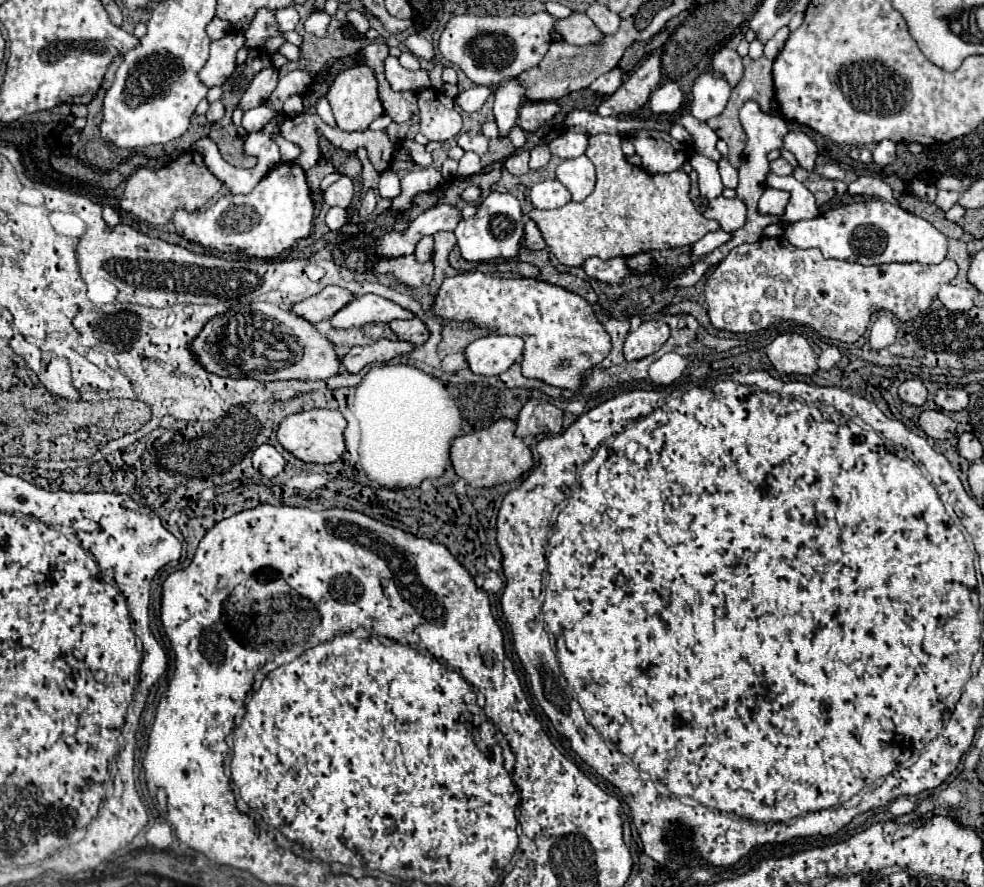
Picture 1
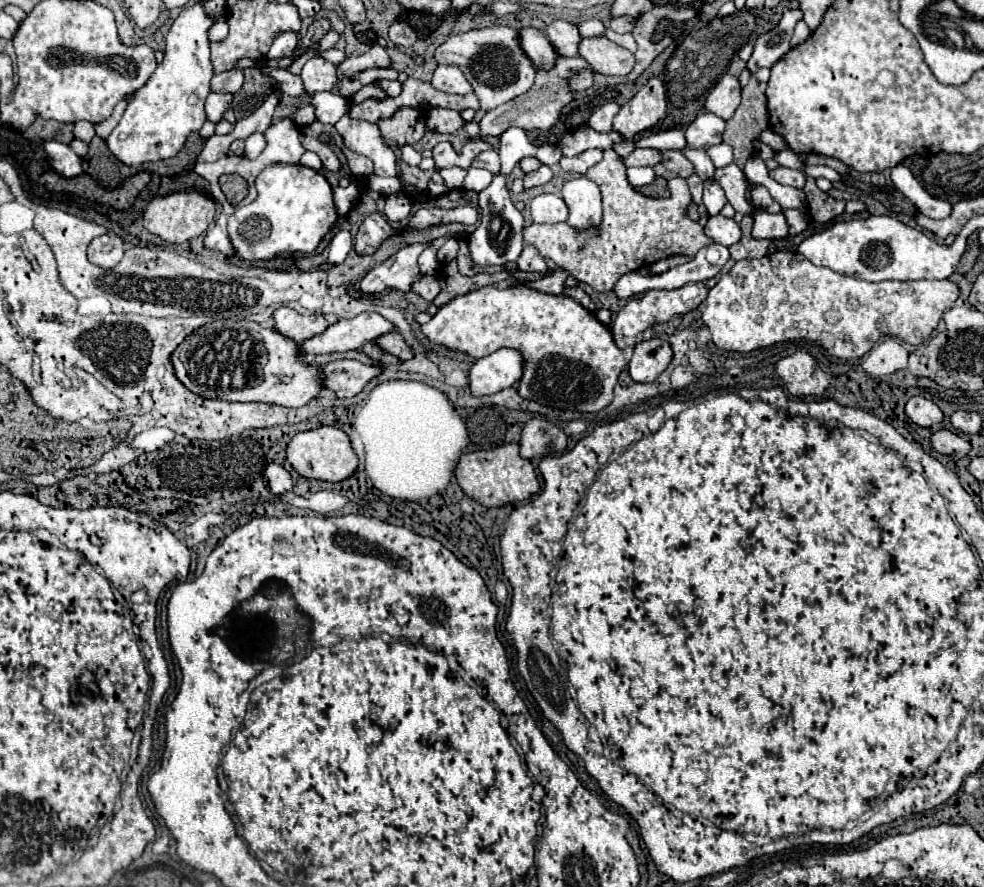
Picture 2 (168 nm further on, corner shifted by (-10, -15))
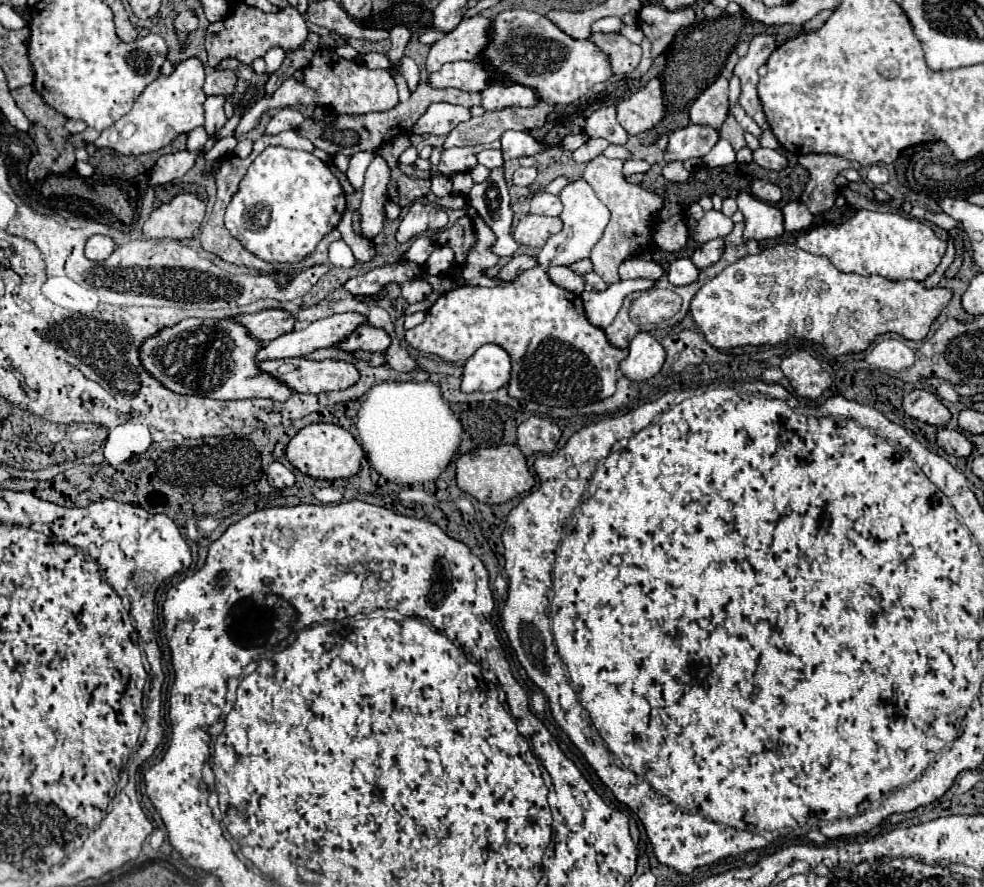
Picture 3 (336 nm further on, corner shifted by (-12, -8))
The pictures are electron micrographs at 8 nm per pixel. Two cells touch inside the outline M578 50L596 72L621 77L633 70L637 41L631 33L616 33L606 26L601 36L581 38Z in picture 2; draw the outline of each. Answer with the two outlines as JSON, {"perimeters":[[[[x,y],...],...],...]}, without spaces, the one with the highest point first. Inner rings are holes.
{"perimeters":[[[[606,26],[603,35],[606,36],[608,40],[611,40],[611,42],[618,44],[618,46],[621,48],[626,48],[626,50],[629,50],[632,53],[636,53],[637,41],[631,36],[631,33],[616,33],[614,30],[612,30],[612,28]]],[[[606,36],[581,38],[579,56],[596,72],[606,76],[626,76],[633,70],[635,53],[621,48]]]]}

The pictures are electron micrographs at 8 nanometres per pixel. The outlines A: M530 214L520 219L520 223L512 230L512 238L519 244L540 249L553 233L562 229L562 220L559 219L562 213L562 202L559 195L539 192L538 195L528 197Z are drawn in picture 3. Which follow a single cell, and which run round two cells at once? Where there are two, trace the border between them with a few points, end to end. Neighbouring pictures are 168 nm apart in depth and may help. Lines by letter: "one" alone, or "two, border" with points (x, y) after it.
A: two, border (530, 214), (535, 213), (558, 217)

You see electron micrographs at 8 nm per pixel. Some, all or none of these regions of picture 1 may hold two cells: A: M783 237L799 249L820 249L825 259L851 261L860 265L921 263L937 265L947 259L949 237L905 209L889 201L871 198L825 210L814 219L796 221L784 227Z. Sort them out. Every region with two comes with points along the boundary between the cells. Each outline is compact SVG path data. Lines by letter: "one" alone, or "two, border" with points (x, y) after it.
A: one

